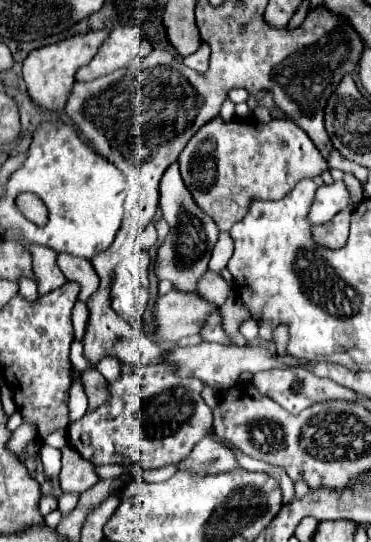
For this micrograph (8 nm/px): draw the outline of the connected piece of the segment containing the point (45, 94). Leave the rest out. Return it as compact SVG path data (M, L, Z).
M108 30L88 32L88 34L66 38L54 46L44 46L44 48L32 50L28 54L28 58L24 60L24 70L22 70L26 90L32 98L32 104L40 110L50 110L50 112L64 110L66 100L72 92L76 70L94 58L94 52L98 52L98 44L102 44L102 40L106 40L108 34L110 34Z

